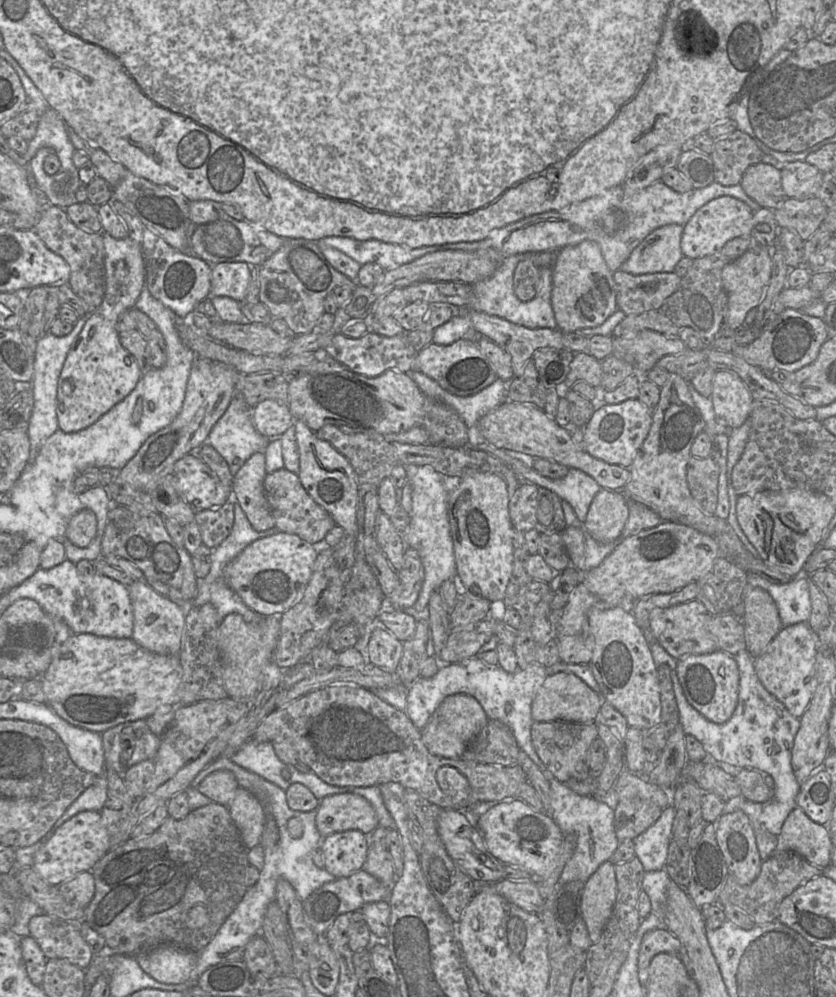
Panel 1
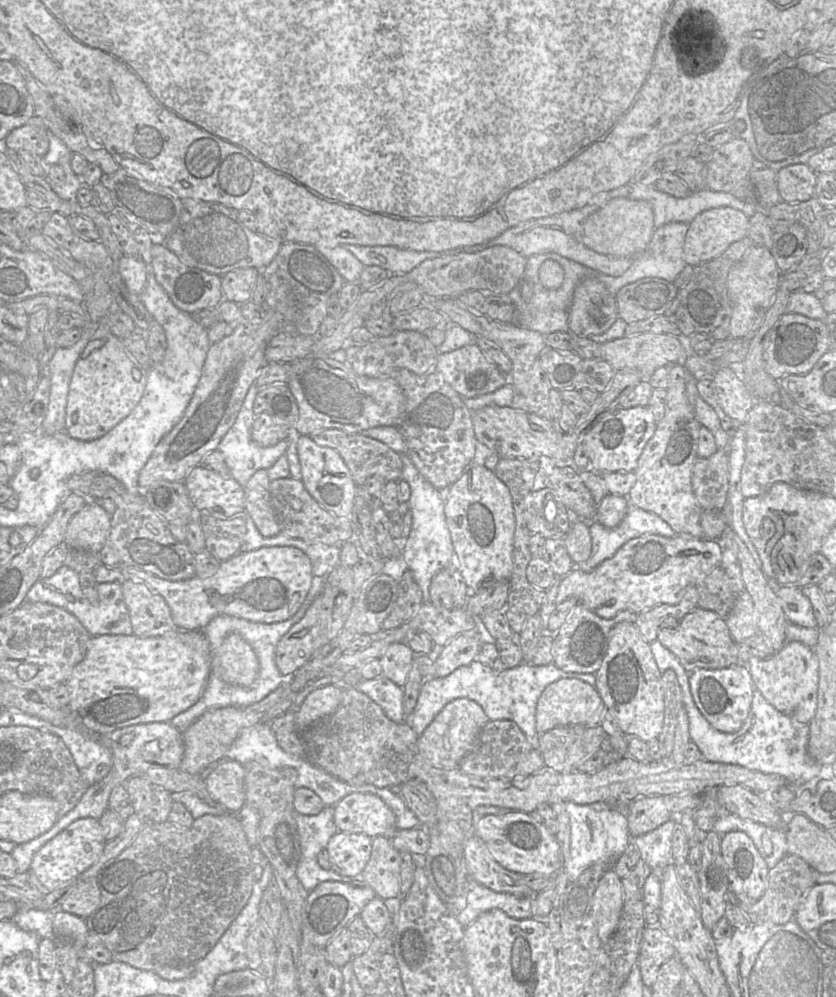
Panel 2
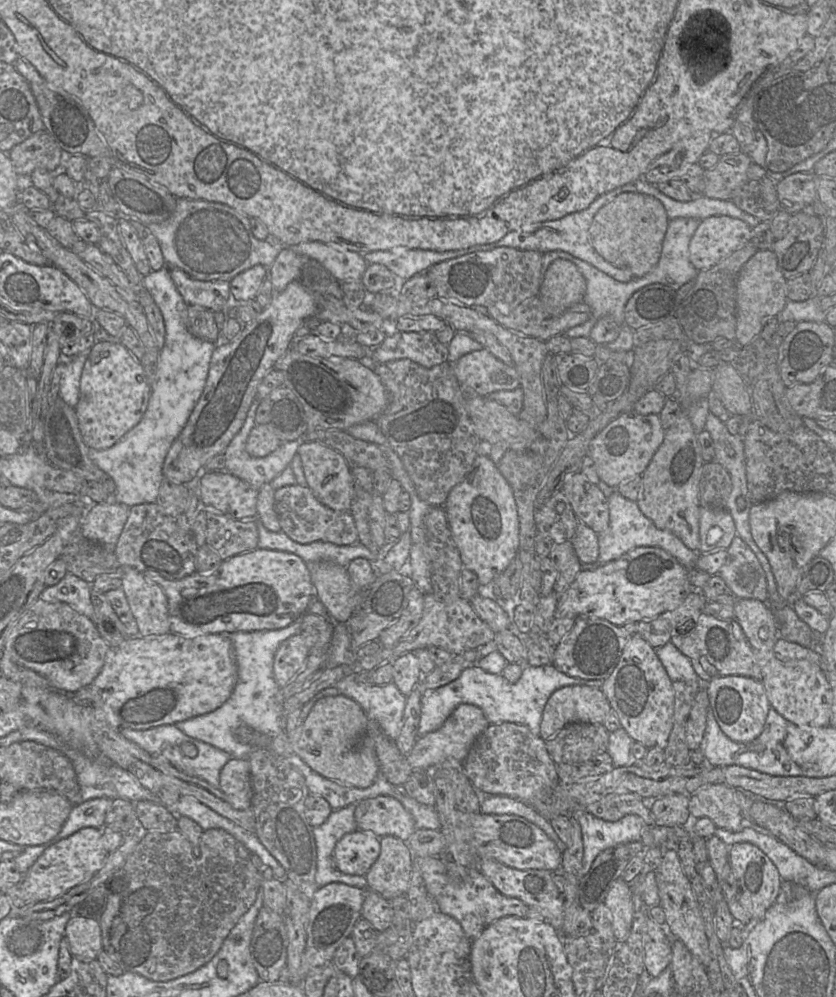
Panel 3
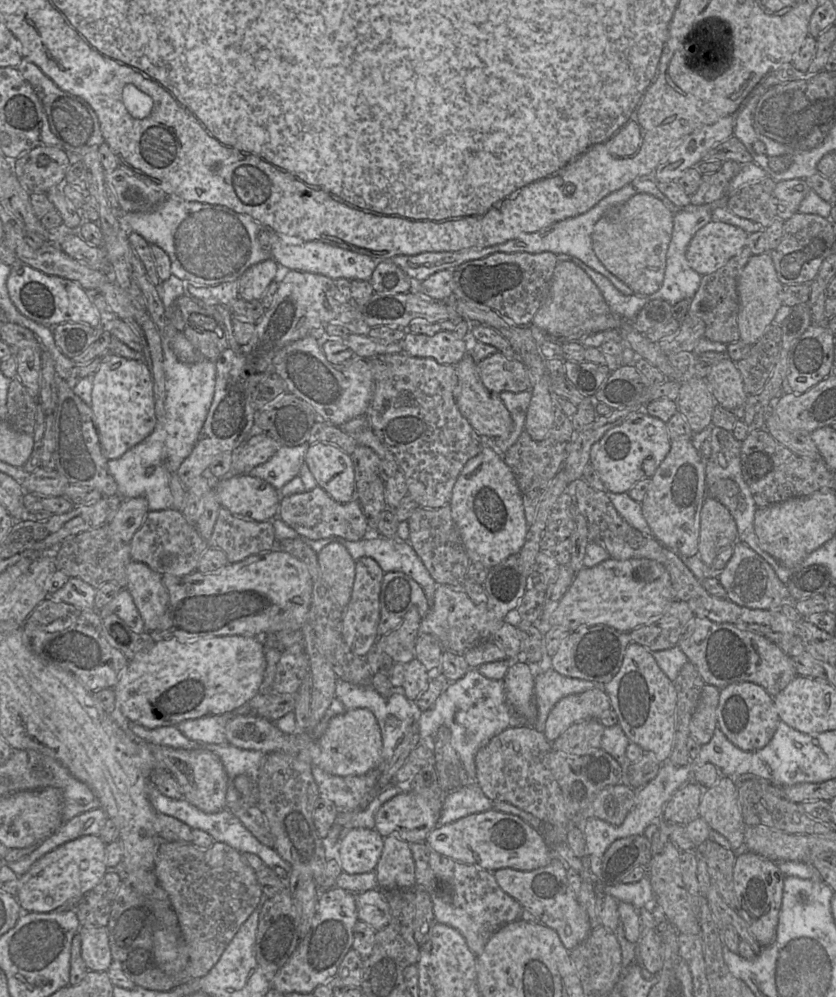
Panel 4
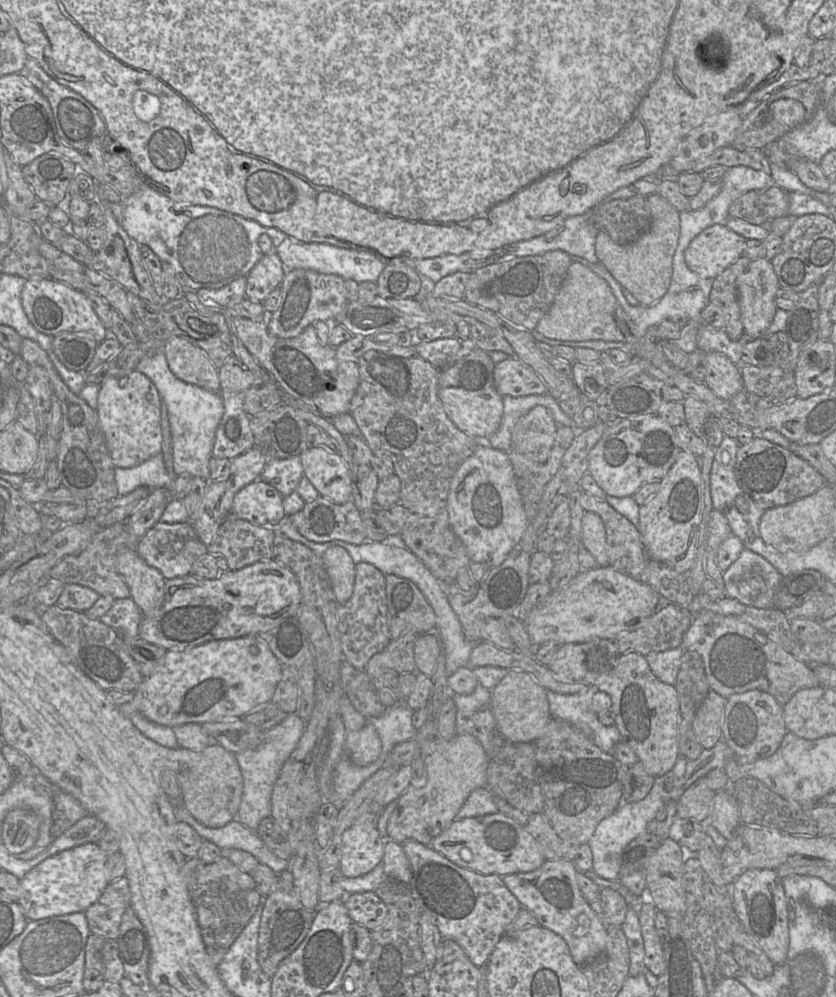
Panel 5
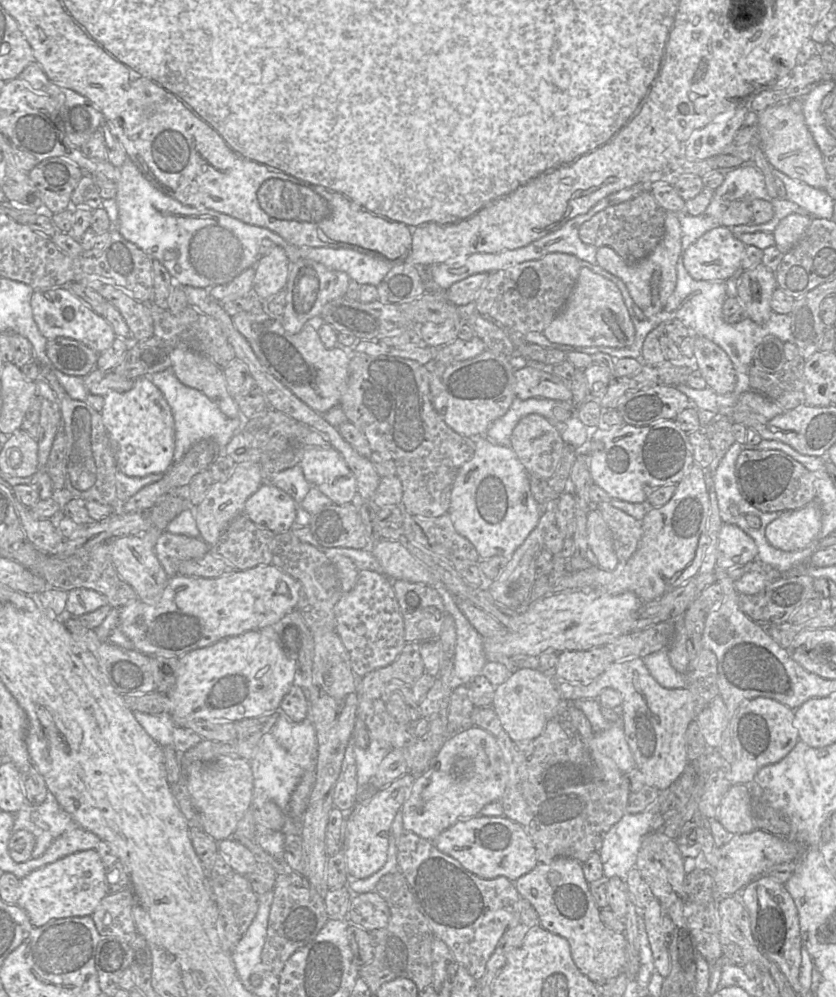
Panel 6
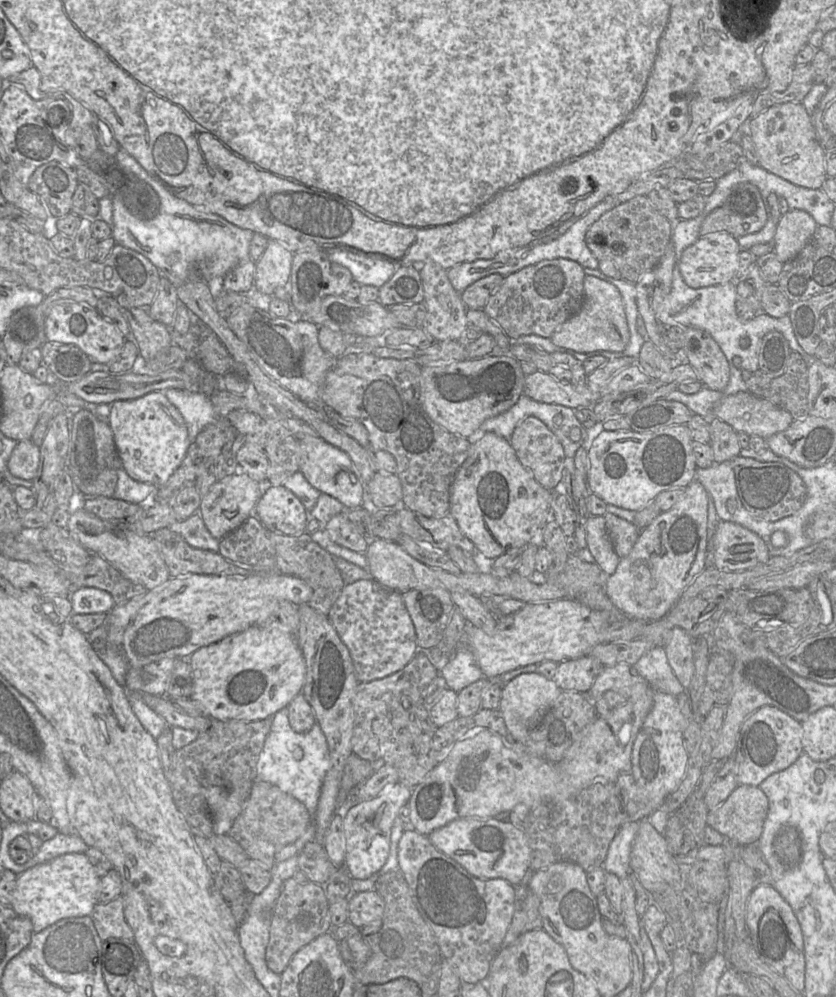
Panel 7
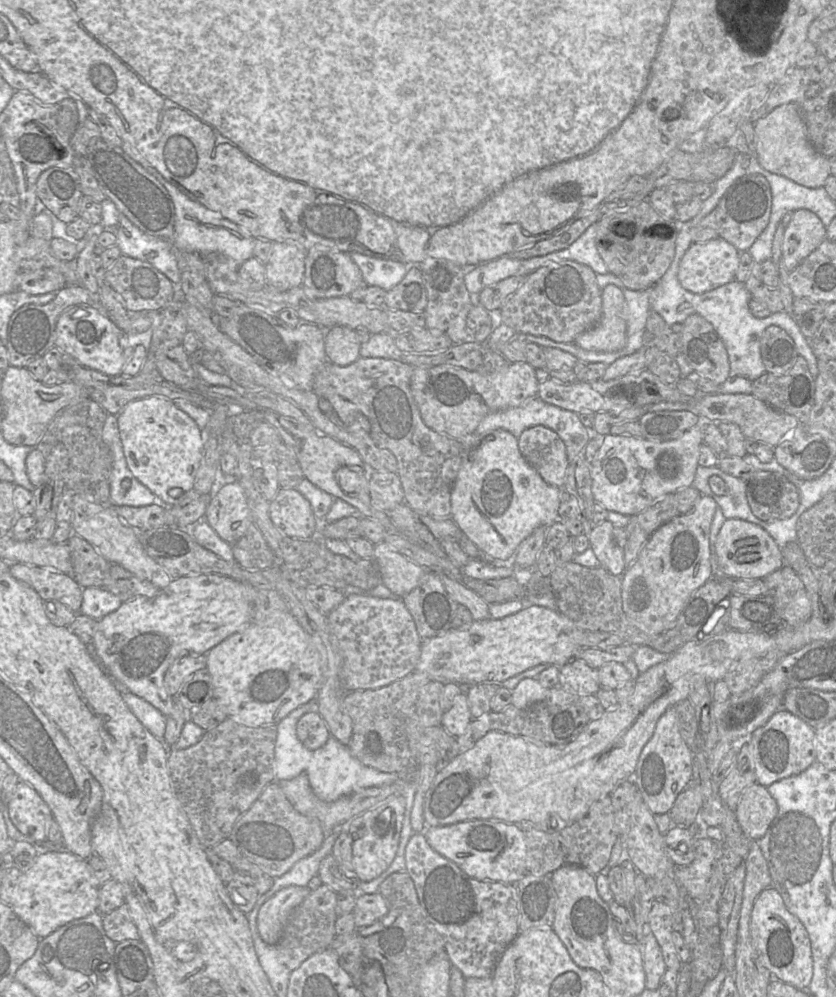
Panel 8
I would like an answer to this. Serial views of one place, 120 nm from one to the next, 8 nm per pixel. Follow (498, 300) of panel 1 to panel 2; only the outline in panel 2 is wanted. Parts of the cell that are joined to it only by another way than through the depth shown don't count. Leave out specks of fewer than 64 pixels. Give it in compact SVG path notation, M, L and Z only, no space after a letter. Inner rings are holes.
M542 253L532 255L527 258L525 272L522 278L523 282L532 283L532 296L522 298L519 288L514 288L509 294L508 299L516 309L516 322L518 325L529 330L538 331L545 336L554 332L569 331L568 329L568 309L572 302L573 293L581 282L581 273L573 260L565 258L557 253ZM545 260L554 260L564 269L564 280L558 289L547 289L540 281L535 283L535 278L539 272L540 262Z

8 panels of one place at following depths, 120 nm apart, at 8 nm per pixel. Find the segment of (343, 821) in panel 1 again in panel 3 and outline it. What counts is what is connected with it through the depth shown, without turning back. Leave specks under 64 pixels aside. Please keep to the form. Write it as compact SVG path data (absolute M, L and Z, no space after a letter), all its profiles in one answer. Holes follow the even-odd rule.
M377 796L355 804L357 829L378 838L394 836L406 842L417 830L413 816L391 796Z

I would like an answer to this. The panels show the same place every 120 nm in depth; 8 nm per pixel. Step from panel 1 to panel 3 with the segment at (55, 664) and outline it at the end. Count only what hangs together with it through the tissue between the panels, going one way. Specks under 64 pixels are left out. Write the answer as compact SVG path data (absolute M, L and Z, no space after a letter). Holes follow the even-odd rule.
M175 633L152 636L136 636L128 638L117 648L111 648L107 652L105 663L98 676L89 684L92 706L98 717L104 719L111 727L118 730L130 728L134 730L146 730L153 727L176 724L189 718L212 712L223 705L231 696L238 680L238 666L232 641L226 634L206 634L195 637L185 637Z

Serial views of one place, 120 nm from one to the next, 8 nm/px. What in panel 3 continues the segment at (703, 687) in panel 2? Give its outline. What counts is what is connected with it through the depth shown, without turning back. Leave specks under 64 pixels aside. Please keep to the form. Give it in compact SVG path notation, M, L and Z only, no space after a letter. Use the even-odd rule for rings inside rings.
M746 676L716 677L706 683L710 710L719 727L731 740L749 743L763 731L771 707L762 682Z

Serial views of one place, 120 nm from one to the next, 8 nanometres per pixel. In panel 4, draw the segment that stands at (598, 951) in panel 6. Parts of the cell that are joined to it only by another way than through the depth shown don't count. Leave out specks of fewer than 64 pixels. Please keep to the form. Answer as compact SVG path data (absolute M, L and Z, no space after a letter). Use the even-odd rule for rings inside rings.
M554 856L548 865L531 871L501 868L491 872L501 889L523 909L532 912L540 923L555 930L564 947L570 952L589 936L592 927L585 910L578 903L567 882L567 868L569 867L562 859Z

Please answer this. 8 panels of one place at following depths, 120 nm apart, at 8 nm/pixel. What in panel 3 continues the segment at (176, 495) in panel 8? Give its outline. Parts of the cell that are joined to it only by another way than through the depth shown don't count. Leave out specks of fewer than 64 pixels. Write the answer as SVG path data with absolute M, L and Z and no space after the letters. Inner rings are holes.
M95 342L84 363L80 379L80 392L74 407L85 444L90 449L106 450L135 427L145 413L150 398L150 385L140 361L121 343Z

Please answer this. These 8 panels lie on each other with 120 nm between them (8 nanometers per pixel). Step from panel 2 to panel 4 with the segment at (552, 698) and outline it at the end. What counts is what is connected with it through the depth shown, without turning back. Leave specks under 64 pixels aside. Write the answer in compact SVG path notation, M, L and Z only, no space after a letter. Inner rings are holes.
M592 689L580 694L565 696L550 711L543 730L551 743L574 723L599 720L611 710L611 701L604 690Z

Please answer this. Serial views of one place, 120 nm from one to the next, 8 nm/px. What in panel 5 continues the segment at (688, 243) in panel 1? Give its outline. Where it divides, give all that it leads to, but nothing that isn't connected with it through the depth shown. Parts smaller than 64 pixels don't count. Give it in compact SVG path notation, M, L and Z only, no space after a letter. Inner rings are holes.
M715 224L690 242L684 253L686 265L701 278L714 280L744 255L746 241L725 224Z

